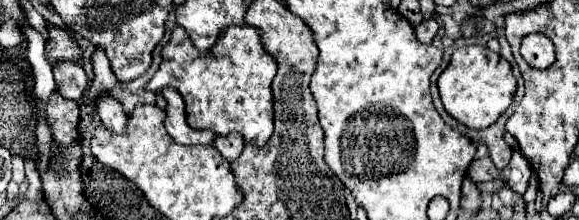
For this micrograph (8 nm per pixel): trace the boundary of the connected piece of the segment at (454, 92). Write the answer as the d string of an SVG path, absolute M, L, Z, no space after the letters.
M472 45L460 47L452 53L448 67L438 77L438 89L448 115L468 129L486 129L510 107L516 93L516 79L512 75L512 65L500 53L482 45Z

